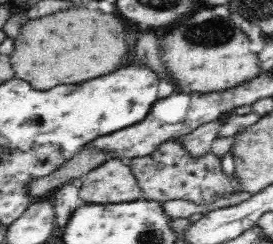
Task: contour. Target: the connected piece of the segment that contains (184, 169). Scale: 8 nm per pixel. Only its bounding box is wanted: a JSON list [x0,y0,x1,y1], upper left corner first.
[130,137,242,206]

